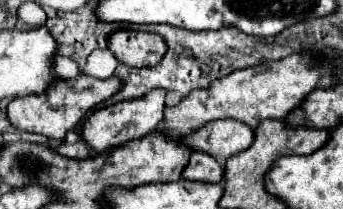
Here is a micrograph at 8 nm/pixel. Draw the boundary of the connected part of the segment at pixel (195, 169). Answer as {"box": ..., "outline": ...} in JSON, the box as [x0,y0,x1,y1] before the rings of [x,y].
{"box":[182,152,224,184],"outline":[[[192,152],[182,176],[184,176],[184,180],[220,184],[222,176],[224,176],[224,168],[212,156],[208,156],[204,152]]]}

